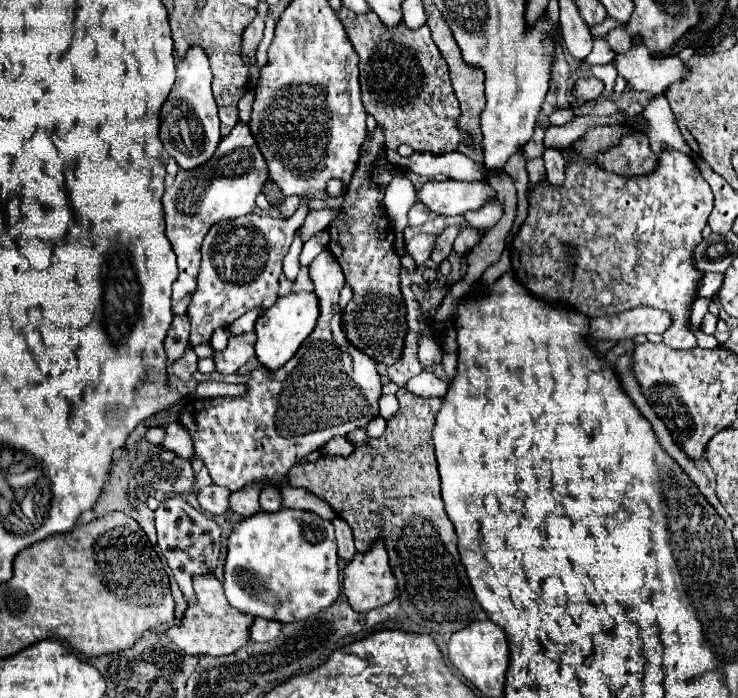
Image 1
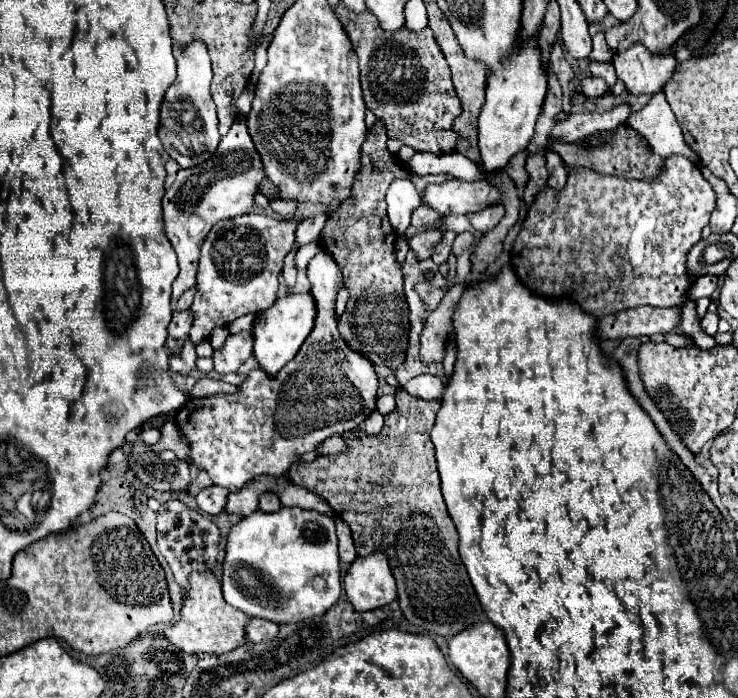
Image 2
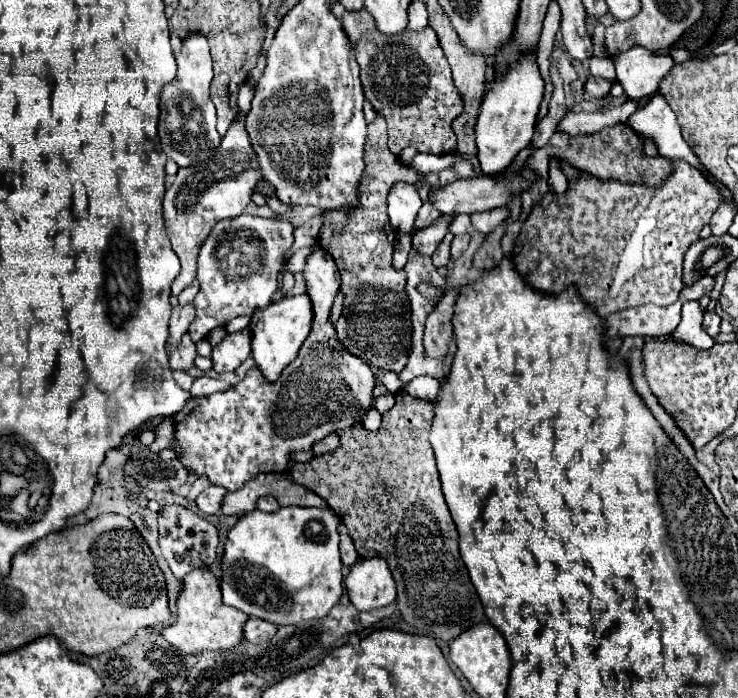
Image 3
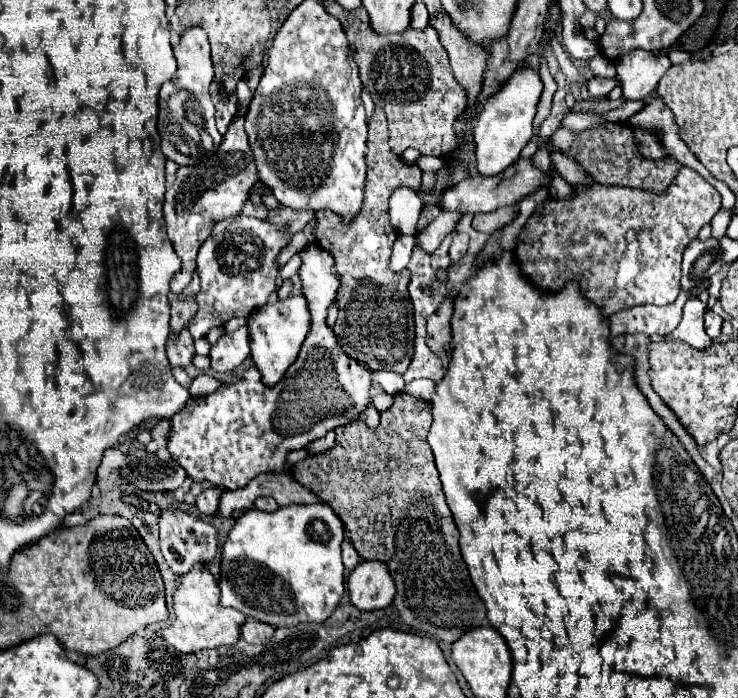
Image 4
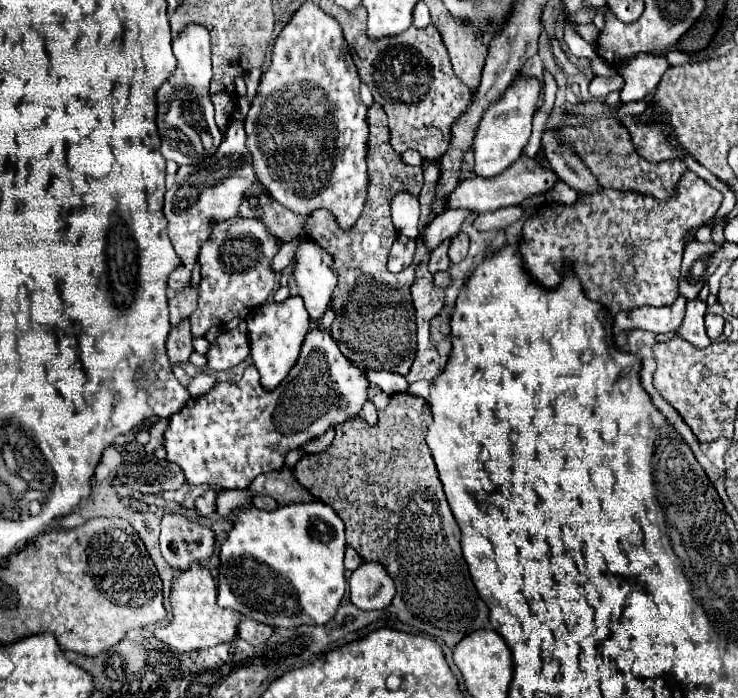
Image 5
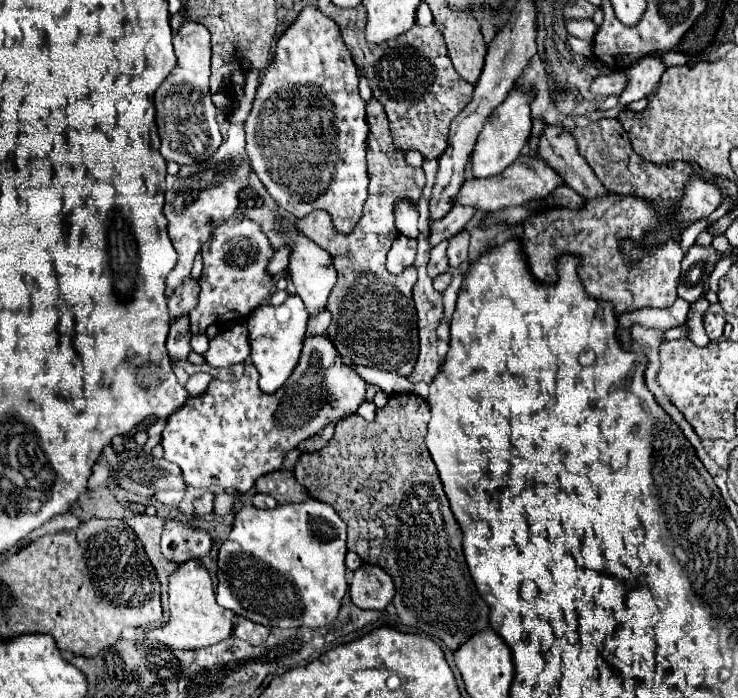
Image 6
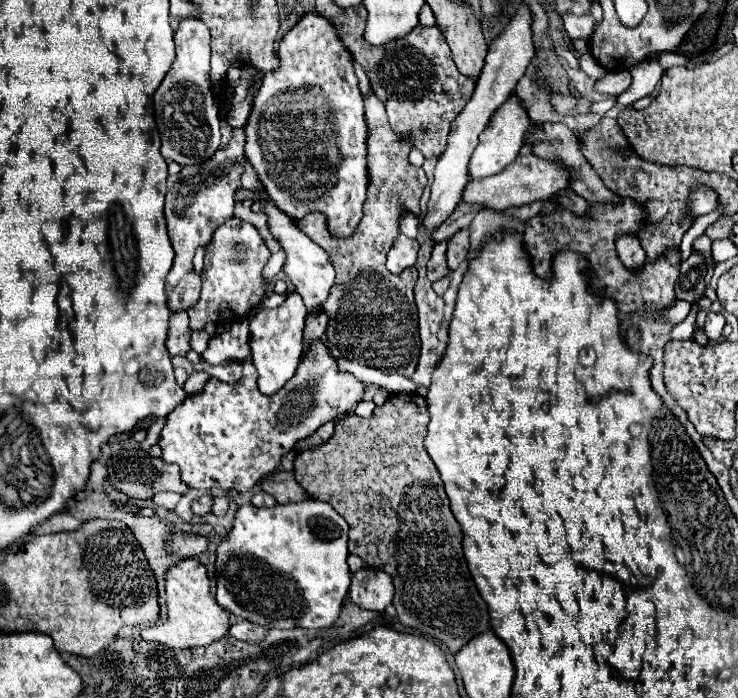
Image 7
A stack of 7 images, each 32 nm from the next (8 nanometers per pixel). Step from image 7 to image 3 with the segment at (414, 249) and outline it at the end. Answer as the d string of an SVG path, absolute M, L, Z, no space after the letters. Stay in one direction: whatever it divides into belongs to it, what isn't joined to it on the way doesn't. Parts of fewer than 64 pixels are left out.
M398 236L396 244L394 244L394 268L404 268L408 262L408 254L412 250L412 236Z

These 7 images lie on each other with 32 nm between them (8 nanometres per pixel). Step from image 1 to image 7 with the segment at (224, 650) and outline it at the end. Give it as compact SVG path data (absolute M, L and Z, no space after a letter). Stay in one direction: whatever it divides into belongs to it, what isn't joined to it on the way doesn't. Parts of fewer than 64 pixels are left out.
M184 558L178 564L170 566L166 572L166 608L168 618L164 624L144 628L140 632L142 640L158 642L168 648L196 648L208 646L214 640L220 640L228 634L230 614L218 606L210 594L210 580L204 566L194 558Z

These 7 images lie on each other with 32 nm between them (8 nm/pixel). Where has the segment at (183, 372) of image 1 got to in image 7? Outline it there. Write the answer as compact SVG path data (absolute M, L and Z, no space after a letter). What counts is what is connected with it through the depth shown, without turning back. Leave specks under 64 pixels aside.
M184 310L172 312L170 316L170 328L168 328L168 340L166 348L172 356L180 354L184 356L190 350L190 326L188 326L188 314Z

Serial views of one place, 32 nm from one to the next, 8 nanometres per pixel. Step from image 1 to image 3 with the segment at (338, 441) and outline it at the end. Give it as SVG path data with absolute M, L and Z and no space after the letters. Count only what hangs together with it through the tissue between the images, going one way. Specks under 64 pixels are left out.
M332 432L332 434L328 434L328 436L322 438L322 440L318 440L318 442L312 446L312 454L328 454L328 452L332 452L336 446L338 446L338 436Z

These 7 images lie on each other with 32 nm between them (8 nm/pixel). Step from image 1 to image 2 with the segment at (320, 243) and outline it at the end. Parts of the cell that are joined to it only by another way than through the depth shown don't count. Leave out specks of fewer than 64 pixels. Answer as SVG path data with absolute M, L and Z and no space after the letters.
M318 242L302 246L302 248L296 252L296 258L294 258L296 268L298 268L298 270L304 270L304 268L308 266L308 262L314 258L314 254L318 254L320 250L322 250L322 248L320 248L320 244L318 244Z

